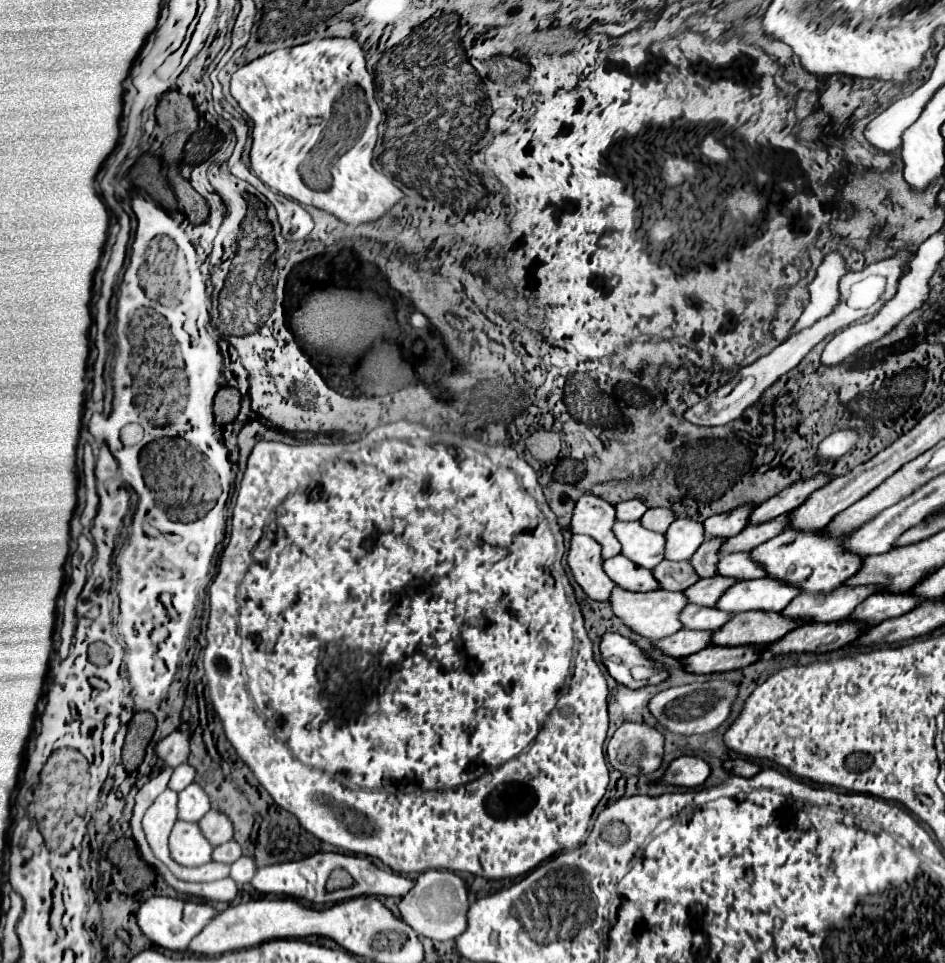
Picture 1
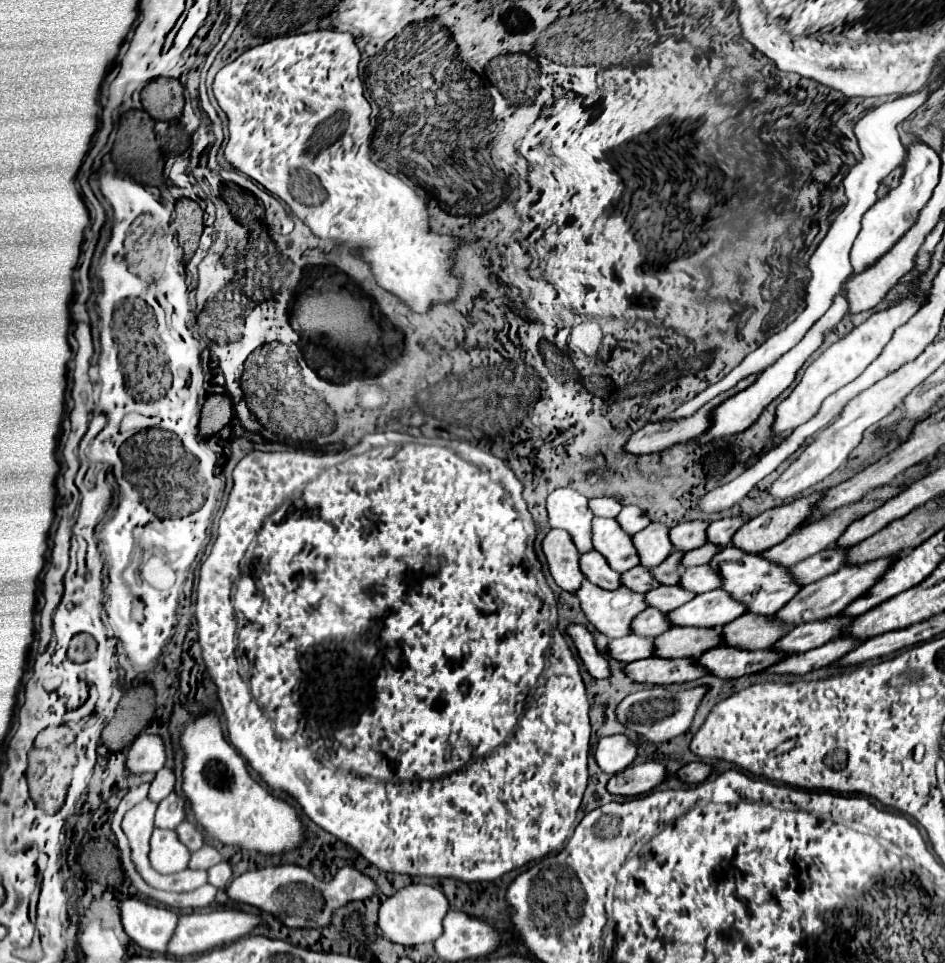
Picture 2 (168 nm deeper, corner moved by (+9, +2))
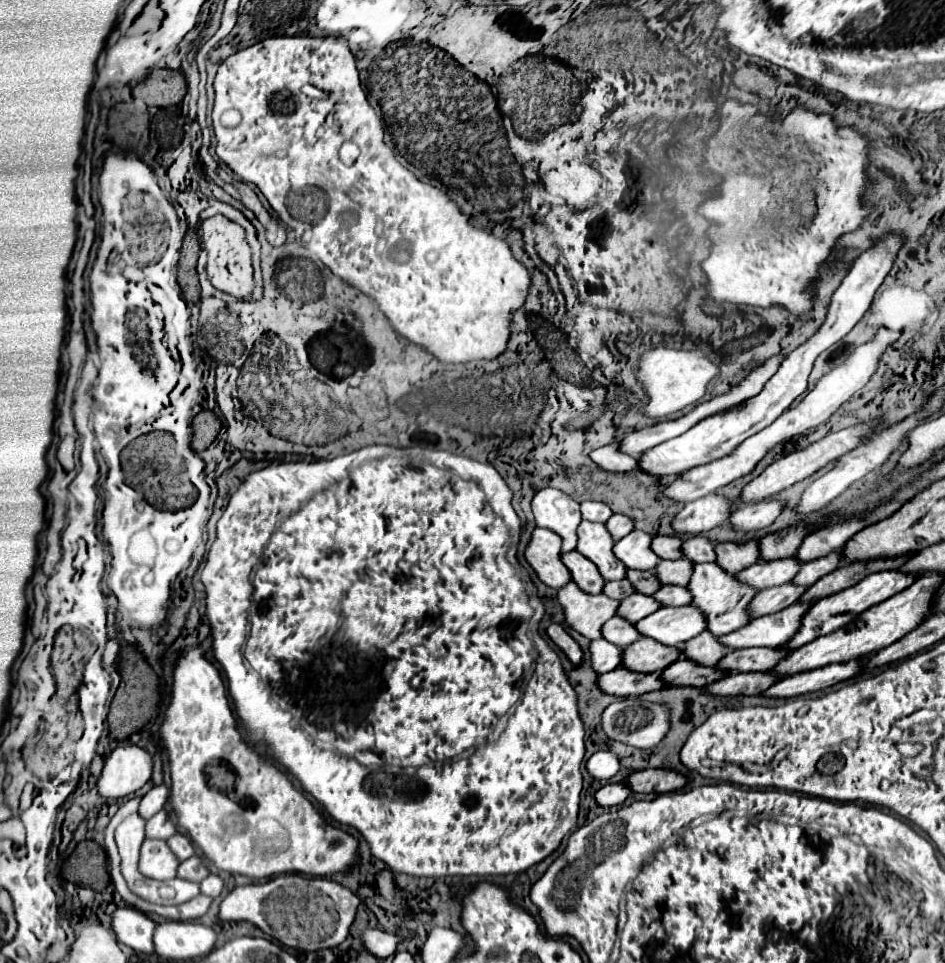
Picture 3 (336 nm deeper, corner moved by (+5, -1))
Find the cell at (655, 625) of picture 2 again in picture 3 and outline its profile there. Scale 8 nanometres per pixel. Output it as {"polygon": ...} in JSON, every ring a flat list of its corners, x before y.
{"polygon":[[613,617,613,621,607,621,607,625,603,625,603,637,607,641,619,645,619,647,627,647,627,645,635,643,643,635,635,627,635,623,627,621,623,617]]}

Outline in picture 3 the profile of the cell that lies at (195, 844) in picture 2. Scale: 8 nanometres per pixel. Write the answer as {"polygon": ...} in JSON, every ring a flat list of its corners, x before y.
{"polygon":[[175,833,173,837,167,839,167,845,171,847,171,851,179,857,179,861,185,861,189,859,191,855,195,855,195,847,193,847,193,841,183,835,183,833]]}

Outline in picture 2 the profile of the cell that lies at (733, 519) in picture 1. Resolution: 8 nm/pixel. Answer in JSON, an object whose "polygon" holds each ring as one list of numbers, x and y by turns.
{"polygon":[[703,520,677,524,675,528,669,530,673,548,681,550,681,552,689,552,689,550,695,550,695,548,703,546,705,544,707,526,709,526,709,522,703,522]]}

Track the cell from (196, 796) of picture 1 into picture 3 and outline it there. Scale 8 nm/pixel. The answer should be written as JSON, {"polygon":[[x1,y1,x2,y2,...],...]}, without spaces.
{"polygon":[[163,809,147,821,145,831,147,831,147,837,153,837,153,839,169,839,177,829,175,829,175,823,171,821,171,815]]}

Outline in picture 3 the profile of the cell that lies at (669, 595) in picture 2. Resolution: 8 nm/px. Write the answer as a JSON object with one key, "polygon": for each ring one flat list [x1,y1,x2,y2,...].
{"polygon":[[637,593,637,595,631,595,625,601,621,601,621,605,619,605,619,617,625,617,627,621,637,623,639,619,643,619,643,617,659,611,661,607,663,605,653,595]]}

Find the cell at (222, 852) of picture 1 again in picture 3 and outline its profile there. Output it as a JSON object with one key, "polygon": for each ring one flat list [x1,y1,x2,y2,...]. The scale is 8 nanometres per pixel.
{"polygon":[[193,855,193,857,189,857,187,861,183,861,183,863,179,865,179,871,177,871,177,875,179,875,181,879,197,881,197,883,203,881,209,873,211,873,209,867,205,865,205,861,203,861,199,855]]}

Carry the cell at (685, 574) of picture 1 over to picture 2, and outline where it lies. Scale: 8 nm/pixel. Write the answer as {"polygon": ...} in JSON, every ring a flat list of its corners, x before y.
{"polygon":[[635,566,633,570,623,572,621,578,623,578,623,586,641,594,659,586,659,582,655,582,655,578,649,574,649,568,643,568,643,566]]}

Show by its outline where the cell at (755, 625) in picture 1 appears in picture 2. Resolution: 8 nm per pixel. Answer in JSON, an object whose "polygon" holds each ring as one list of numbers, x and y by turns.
{"polygon":[[671,628,653,642,655,658,699,658,703,652,721,644,721,628]]}

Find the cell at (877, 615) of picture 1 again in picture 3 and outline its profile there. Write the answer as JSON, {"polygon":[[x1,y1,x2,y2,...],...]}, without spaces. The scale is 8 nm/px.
{"polygon":[[751,647,751,649,737,649,727,653,723,661,719,661,719,669,731,669,731,673,739,671,765,671,773,669,787,657,787,649,767,649,767,647]]}

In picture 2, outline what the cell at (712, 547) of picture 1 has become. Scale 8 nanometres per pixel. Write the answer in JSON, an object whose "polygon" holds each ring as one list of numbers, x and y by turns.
{"polygon":[[673,550,659,566,651,568,651,576,659,580,659,584,679,584,679,572,681,572,681,560,683,552]]}

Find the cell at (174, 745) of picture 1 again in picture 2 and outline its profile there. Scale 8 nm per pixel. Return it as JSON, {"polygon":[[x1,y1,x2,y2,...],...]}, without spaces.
{"polygon":[[139,734,131,744,125,760,125,770,129,774,159,772,165,764,163,740,157,734]]}

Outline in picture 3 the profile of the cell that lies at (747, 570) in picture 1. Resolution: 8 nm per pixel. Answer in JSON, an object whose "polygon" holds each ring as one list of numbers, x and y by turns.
{"polygon":[[663,585,663,589,659,589,659,593,655,593,655,599,663,601,663,605,689,605,693,601,693,595,687,587,679,587,679,585]]}

